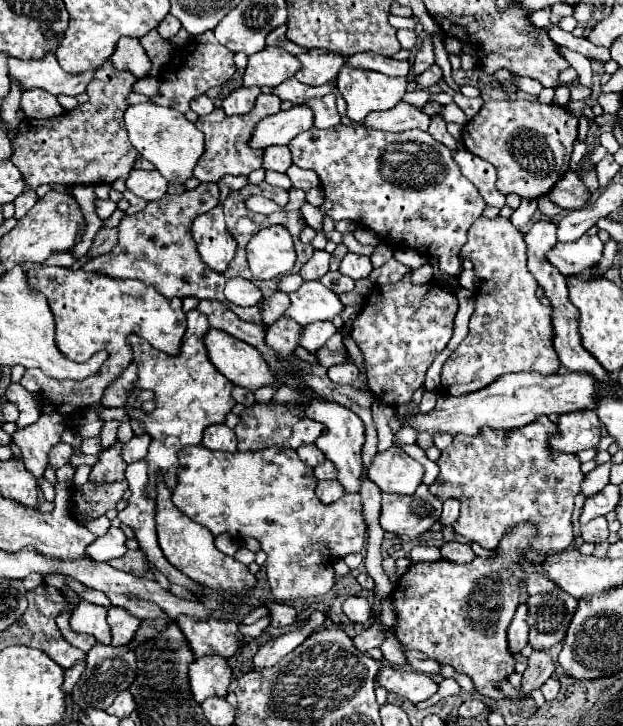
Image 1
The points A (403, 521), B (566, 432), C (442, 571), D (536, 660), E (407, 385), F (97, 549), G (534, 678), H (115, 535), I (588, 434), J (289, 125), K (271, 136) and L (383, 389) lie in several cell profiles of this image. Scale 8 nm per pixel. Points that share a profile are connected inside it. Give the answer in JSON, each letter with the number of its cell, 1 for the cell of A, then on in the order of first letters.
{"A":1,"B":2,"C":3,"D":4,"E":5,"F":6,"G":4,"H":6,"I":2,"J":7,"K":7,"L":5}

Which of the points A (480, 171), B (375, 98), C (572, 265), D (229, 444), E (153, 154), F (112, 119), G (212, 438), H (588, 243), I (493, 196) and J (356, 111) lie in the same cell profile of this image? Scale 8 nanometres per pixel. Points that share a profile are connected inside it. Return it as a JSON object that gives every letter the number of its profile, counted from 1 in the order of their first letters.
{"A":1,"B":2,"C":3,"D":4,"E":5,"F":6,"G":4,"H":3,"I":1,"J":2}

